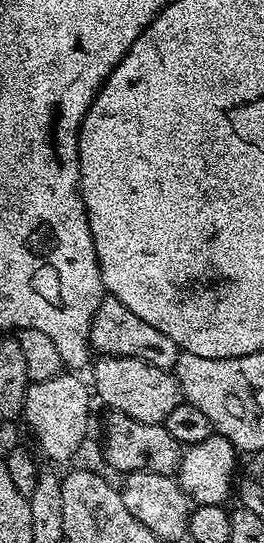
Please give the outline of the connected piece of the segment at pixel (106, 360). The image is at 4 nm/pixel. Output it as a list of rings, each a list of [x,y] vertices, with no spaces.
[[[99,355],[93,361],[93,368],[93,395],[97,399],[99,396],[107,404],[107,409],[128,414],[128,418],[136,418],[136,422],[165,424],[168,414],[172,414],[172,410],[176,410],[176,406],[183,403],[182,388],[178,385],[173,371],[152,366],[140,358]]]

